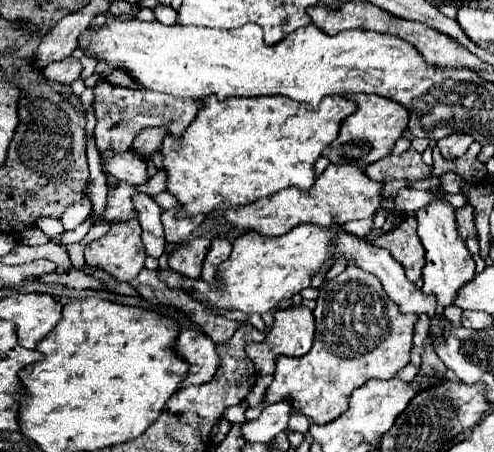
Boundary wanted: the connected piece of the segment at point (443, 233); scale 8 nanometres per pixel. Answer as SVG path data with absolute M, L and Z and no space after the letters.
M438 186L432 190L434 200L430 200L428 206L416 210L416 220L418 220L418 236L420 242L426 250L426 264L422 268L422 280L426 282L422 286L422 292L426 294L434 294L438 300L438 318L436 318L436 326L432 326L432 334L428 336L428 340L432 342L434 338L438 338L438 326L440 326L440 314L444 312L446 306L454 304L454 294L458 294L460 286L464 286L470 278L474 278L474 260L472 254L468 252L464 240L458 236L458 228L456 228L456 218L454 218L454 208L442 198L444 190Z

